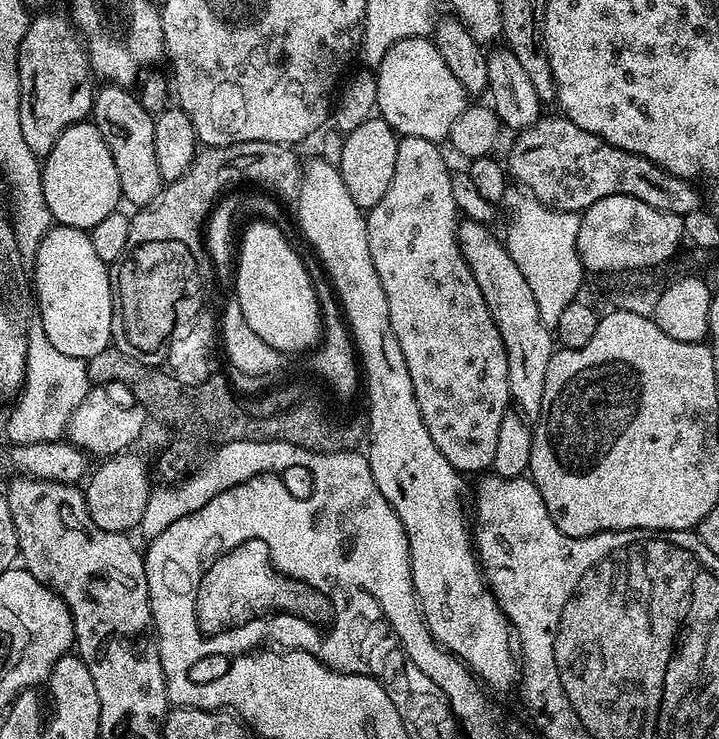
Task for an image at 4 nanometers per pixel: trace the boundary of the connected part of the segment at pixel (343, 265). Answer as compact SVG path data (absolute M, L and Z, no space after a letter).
M312 160L309 164L307 161L303 169L304 177L300 180L298 198L294 201L296 216L300 219L300 228L305 238L312 243L311 251L322 265L332 291L335 292L355 344L363 383L368 383L368 465L374 474L374 482L378 482L378 490L382 490L386 502L390 502L408 535L410 574L416 600L420 603L420 613L424 615L426 626L440 647L459 658L473 676L493 693L508 692L515 684L517 687L522 672L514 651L512 626L508 623L508 615L498 606L494 594L488 591L484 573L480 570L480 561L476 559L470 516L464 513L465 477L457 468L450 466L450 462L443 460L442 450L434 446L434 438L430 438L430 430L426 430L426 422L422 422L422 410L418 410L418 398L414 398L414 382L410 382L410 370L406 370L402 346L398 346L394 326L390 326L390 305L386 303L386 290L382 290L378 270L374 270L374 258L370 258L370 242L366 234L367 215L357 206L354 198L350 198L350 190L346 190L346 182L342 182L340 169L333 161L332 164L328 160Z

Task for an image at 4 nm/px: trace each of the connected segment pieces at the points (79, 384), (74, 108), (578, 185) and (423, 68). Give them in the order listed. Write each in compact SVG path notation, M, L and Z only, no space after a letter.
M32 318L29 322L23 387L18 393L20 401L13 406L12 413L8 416L7 439L13 444L61 439L67 429L68 419L74 414L82 398L86 398L89 387L87 363L78 358L70 358L70 354L62 354L62 350L54 350L39 319Z
M44 12L41 16L33 15L28 21L26 34L18 46L18 58L16 61L18 62L18 74L20 75L20 121L22 122L22 139L26 141L26 146L30 146L30 150L37 158L48 156L50 150L54 150L54 142L58 142L58 138L67 128L75 124L85 123L92 115L92 97L94 95L92 80L94 81L94 73L88 63L88 50L85 41L82 39L77 25L69 17L68 20L60 12Z
M563 114L545 115L532 125L523 129L506 159L506 171L513 181L525 184L527 191L538 202L548 208L557 208L563 212L583 213L594 202L607 196L629 196L638 198L638 202L646 202L646 206L654 206L663 212L684 216L695 208L701 207L702 201L696 193L697 185L684 180L680 176L670 174L662 166L652 160L642 158L633 152L624 152L618 146L606 142L601 136L582 130L582 126L574 126Z
M415 36L394 45L386 58L382 58L374 75L379 119L387 122L392 131L400 136L447 141L450 126L454 126L458 114L462 114L462 110L470 103L462 82L450 74L450 66L442 62L442 54L438 54L435 43L423 36Z

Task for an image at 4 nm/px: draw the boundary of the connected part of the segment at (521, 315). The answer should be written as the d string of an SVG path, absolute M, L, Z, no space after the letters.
M464 218L459 221L456 237L462 258L466 258L466 266L470 266L470 274L474 274L474 282L478 282L482 298L486 298L486 310L490 310L490 318L494 318L506 350L511 403L525 420L534 422L542 410L542 390L546 388L546 366L550 366L554 336L542 322L542 314L538 314L534 290L530 290L530 282L526 282L526 277L522 275L520 261L510 258L503 239L497 233L495 236L492 230L489 225Z

